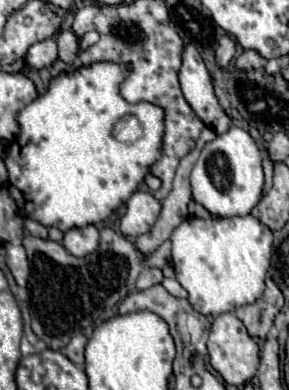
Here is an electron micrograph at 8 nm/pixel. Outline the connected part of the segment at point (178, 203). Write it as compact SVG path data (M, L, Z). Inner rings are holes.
M203 127L199 139L197 139L197 145L191 153L187 153L179 167L177 167L177 175L175 175L175 181L173 181L173 189L171 193L161 201L161 213L159 213L159 219L157 223L153 225L153 229L145 235L139 235L137 237L137 249L141 253L149 253L149 251L155 251L163 241L167 241L173 233L173 229L187 217L187 205L191 201L191 187L189 187L189 173L193 169L193 163L197 161L197 155L201 153L201 147L207 143L207 141L213 141L215 139L215 131L211 127Z

